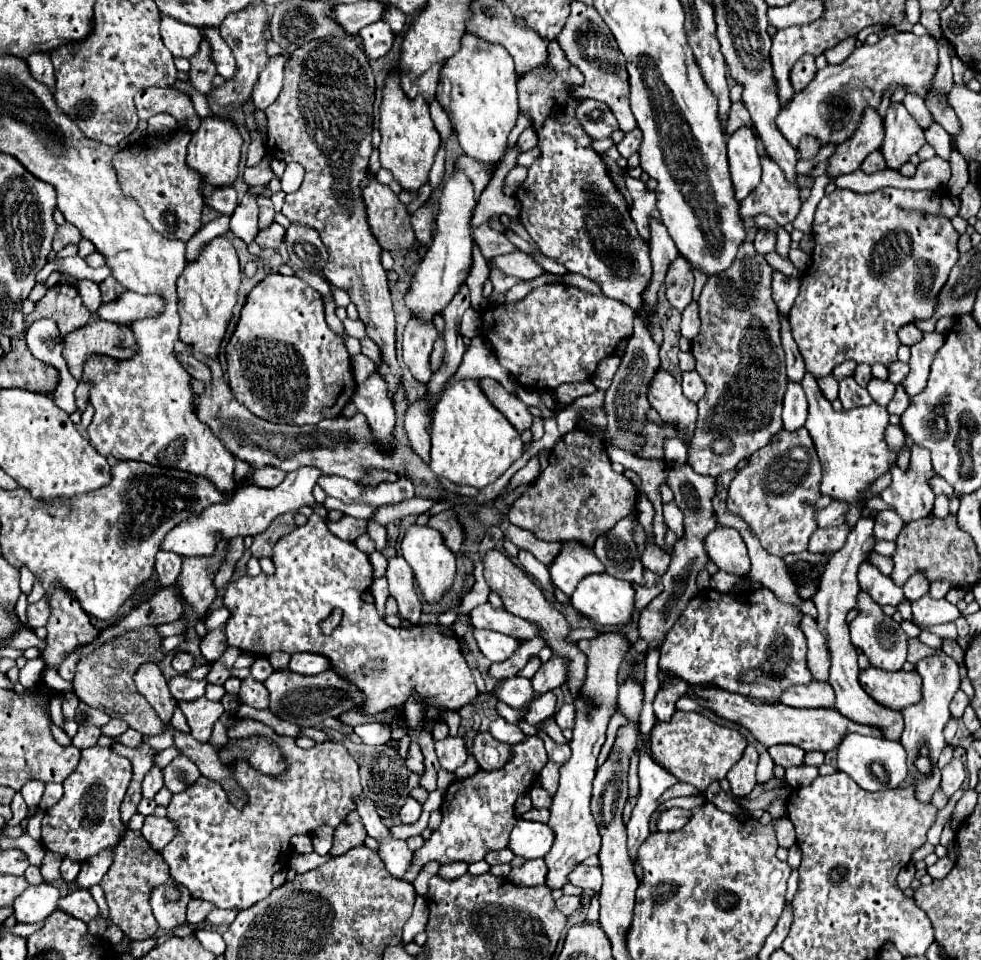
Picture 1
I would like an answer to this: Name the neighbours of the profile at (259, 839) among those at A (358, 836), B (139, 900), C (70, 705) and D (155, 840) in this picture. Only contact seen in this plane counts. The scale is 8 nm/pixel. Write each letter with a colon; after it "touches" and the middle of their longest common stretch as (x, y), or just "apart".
A: touches (344, 818)
B: touches (166, 864)
C: apart
D: touches (174, 833)

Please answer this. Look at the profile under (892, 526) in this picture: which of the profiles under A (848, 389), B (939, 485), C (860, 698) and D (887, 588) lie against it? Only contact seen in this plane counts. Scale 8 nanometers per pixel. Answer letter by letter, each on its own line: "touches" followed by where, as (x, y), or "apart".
A: apart
B: apart
C: touches (872, 530)
D: apart

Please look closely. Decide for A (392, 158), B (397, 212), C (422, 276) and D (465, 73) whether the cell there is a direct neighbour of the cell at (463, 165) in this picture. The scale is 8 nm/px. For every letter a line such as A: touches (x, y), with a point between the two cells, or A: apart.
A: apart
B: apart
C: touches (469, 179)
D: touches (478, 161)

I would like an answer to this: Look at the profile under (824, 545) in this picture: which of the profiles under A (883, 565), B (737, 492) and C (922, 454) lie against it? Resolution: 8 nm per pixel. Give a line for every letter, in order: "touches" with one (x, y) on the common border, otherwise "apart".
A: apart
B: touches (809, 538)
C: apart

